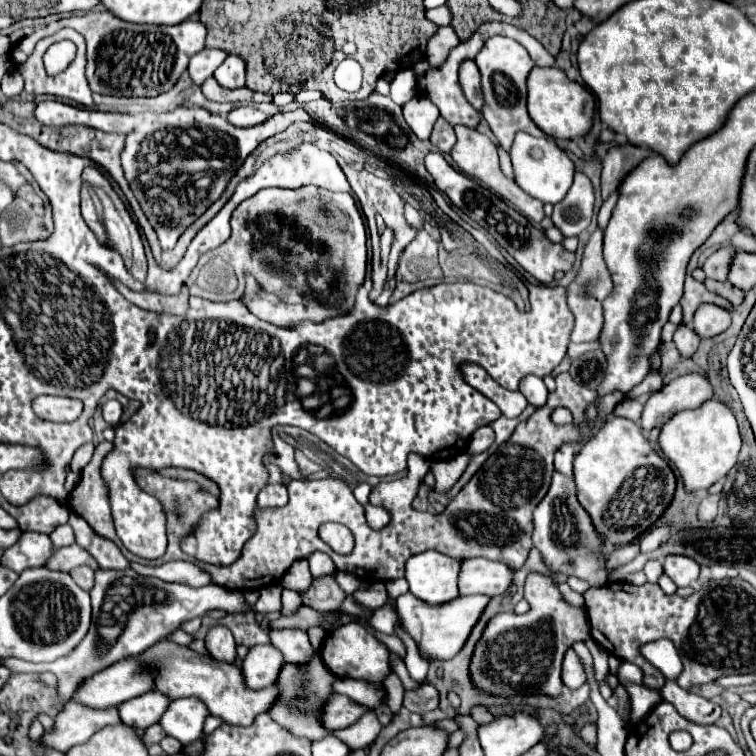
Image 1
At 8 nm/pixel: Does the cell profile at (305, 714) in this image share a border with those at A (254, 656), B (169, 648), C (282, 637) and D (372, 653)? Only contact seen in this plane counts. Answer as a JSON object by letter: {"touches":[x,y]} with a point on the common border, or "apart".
{"A":{"touches":[280,672]},"B":{"touches":[277,697]},"C":{"touches":[305,665]},"D":{"touches":[326,666]}}

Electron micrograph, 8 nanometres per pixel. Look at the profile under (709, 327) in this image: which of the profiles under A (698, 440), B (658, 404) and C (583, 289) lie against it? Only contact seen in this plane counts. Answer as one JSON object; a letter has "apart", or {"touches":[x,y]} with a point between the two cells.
{"A":"apart","B":"apart","C":"apart"}

